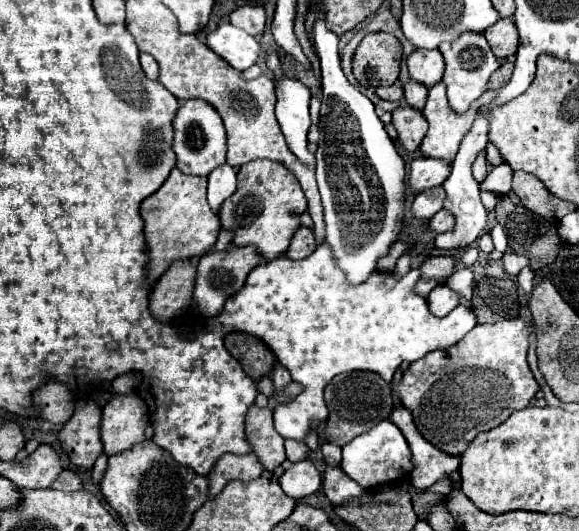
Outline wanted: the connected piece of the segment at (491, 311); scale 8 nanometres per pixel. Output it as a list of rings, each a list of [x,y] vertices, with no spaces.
[[[481,277],[475,283],[475,289],[473,289],[473,313],[477,315],[477,323],[495,323],[495,321],[501,321],[501,319],[509,319],[509,311],[511,311],[509,303],[519,303],[517,287],[509,277],[503,277],[503,279]]]

